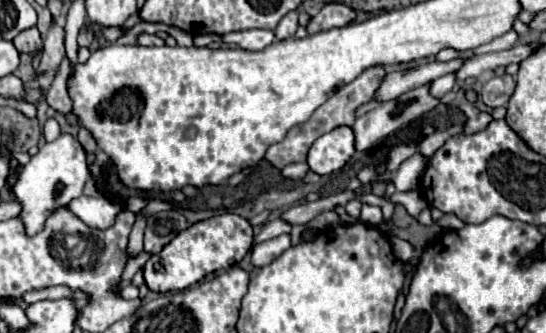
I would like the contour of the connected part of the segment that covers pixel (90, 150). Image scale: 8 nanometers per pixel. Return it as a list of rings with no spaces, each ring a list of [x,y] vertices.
[[[84,128],[80,130],[78,142],[82,144],[82,148],[84,148],[84,152],[86,152],[86,154],[94,154],[94,152],[96,152],[96,142],[94,142],[94,138],[90,136],[90,132],[86,132]]]

